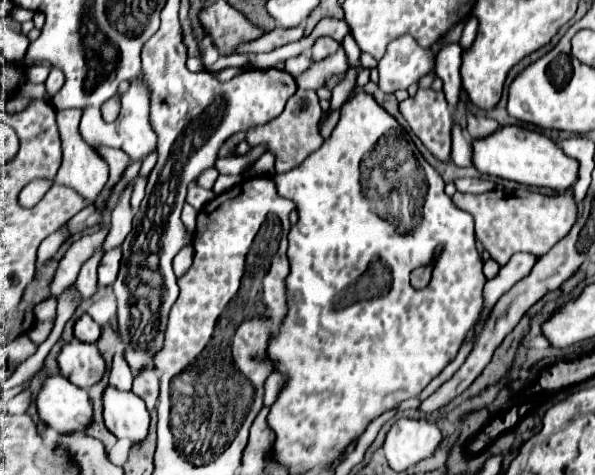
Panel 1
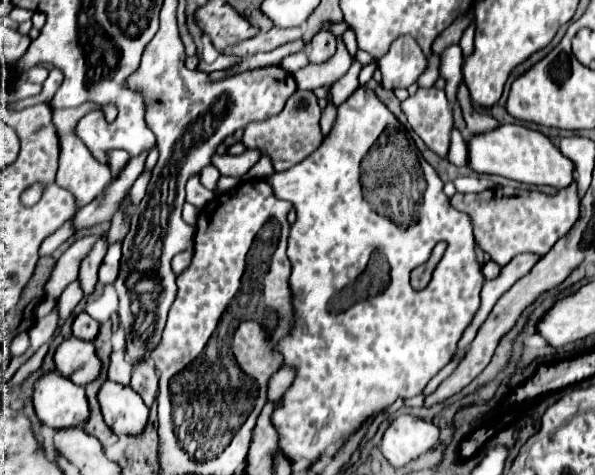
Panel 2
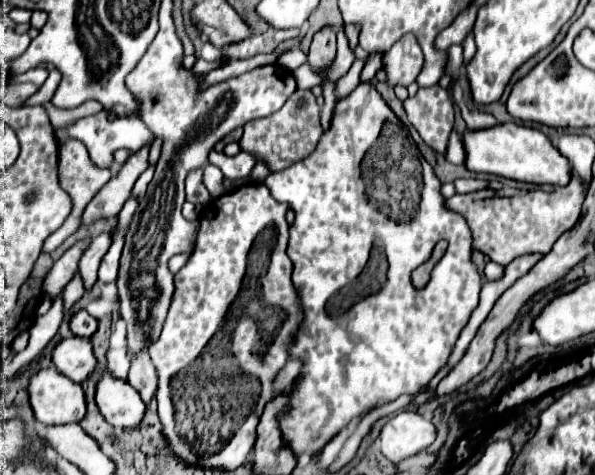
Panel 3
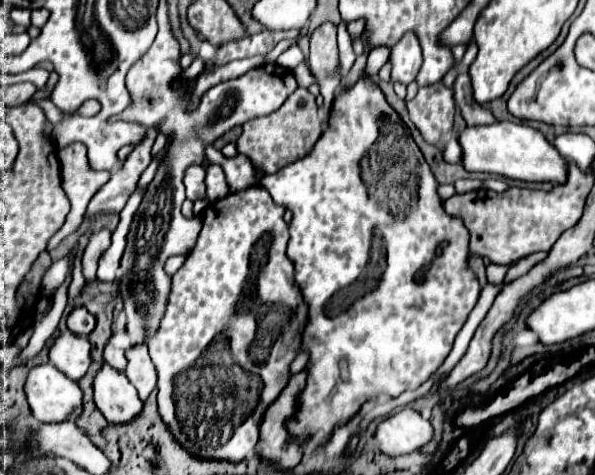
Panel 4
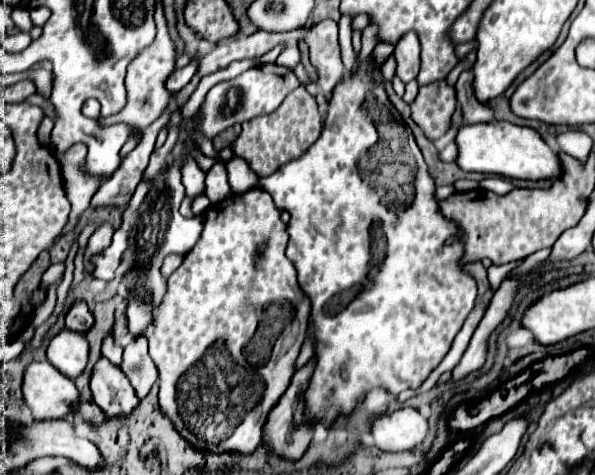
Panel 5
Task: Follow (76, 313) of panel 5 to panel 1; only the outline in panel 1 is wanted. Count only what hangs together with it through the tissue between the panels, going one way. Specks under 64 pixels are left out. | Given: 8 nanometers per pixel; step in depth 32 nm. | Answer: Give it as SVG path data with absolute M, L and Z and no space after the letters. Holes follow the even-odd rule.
M82 314L74 324L74 336L82 342L96 342L100 338L100 326L88 314Z

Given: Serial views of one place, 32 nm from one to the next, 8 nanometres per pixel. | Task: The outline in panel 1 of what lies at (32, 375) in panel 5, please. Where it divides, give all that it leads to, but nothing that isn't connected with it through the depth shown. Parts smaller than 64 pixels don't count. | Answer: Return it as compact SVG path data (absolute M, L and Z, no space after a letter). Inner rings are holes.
M60 374L42 382L34 402L40 420L60 434L86 430L92 420L92 404L88 392L74 386Z

